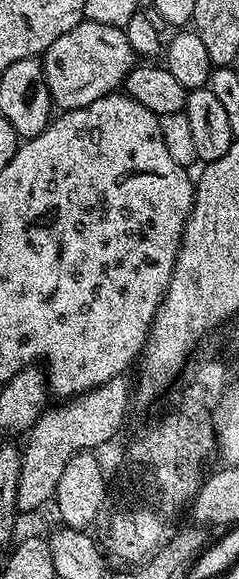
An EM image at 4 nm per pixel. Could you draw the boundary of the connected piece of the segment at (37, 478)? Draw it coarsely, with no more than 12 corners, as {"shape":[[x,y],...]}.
{"shape":[[127,375],[45,407],[22,444],[16,507],[51,501],[66,462],[120,432]]}

